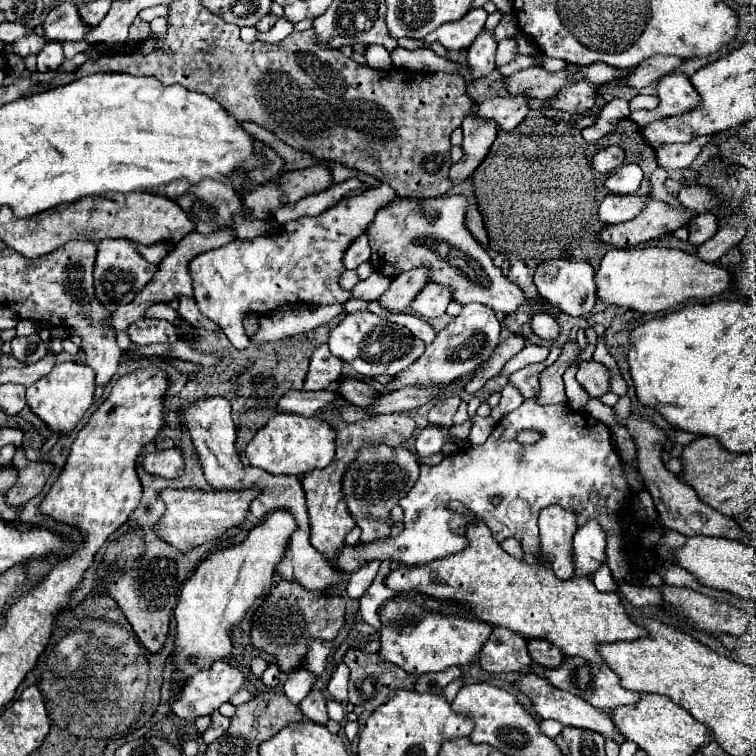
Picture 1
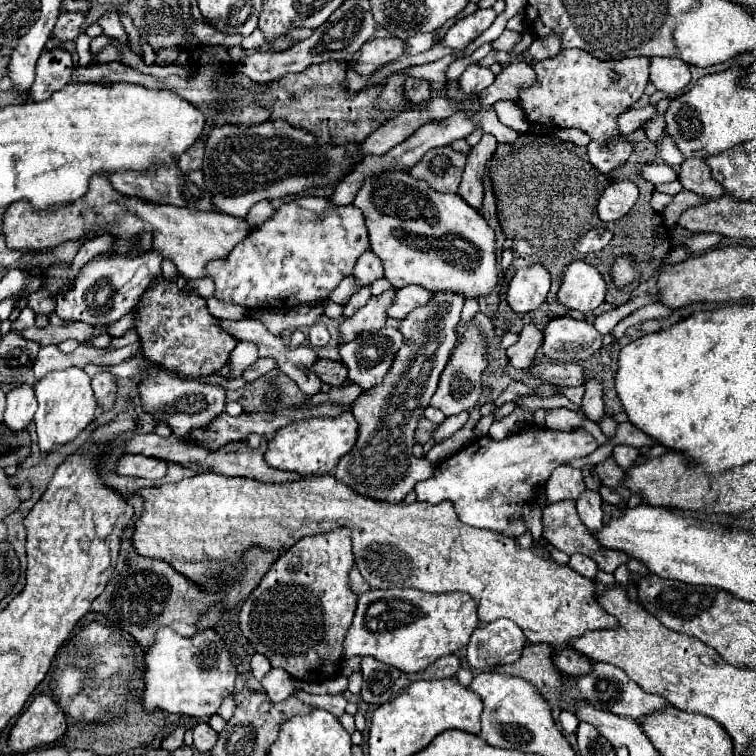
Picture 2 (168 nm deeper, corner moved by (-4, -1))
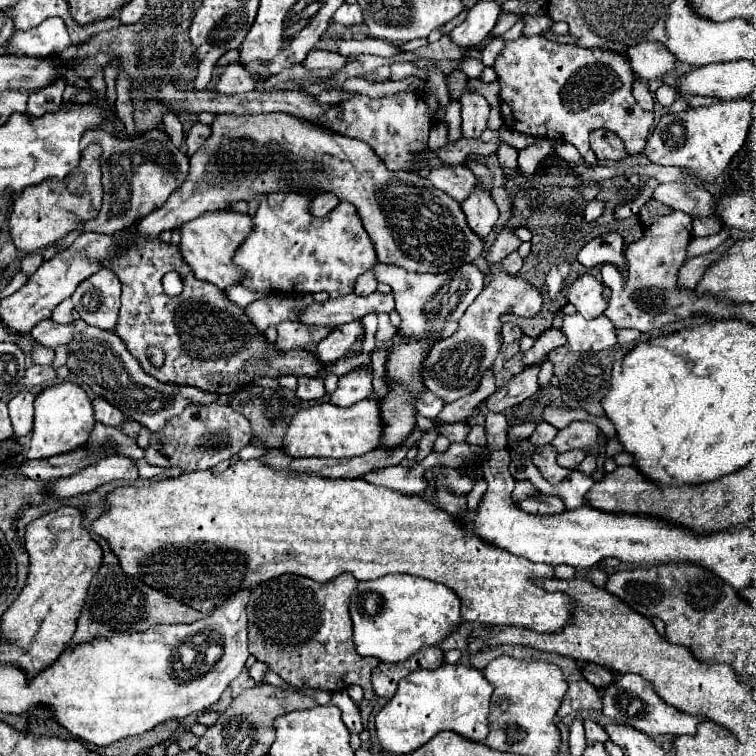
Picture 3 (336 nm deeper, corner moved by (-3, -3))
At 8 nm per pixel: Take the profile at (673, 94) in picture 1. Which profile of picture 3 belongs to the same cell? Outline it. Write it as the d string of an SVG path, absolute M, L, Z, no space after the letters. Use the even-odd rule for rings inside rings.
M639 42L627 50L627 58L633 66L633 72L643 80L661 78L667 72L675 70L677 64L669 50L665 50L659 42Z

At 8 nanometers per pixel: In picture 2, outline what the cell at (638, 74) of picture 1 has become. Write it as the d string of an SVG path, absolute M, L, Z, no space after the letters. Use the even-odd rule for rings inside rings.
M562 50L556 58L530 64L538 74L538 82L534 88L520 94L520 106L528 122L550 128L578 128L590 134L588 158L602 174L624 166L632 154L632 146L618 136L616 118L644 94L650 76L650 58L602 62L582 50ZM606 140L612 143L604 145Z

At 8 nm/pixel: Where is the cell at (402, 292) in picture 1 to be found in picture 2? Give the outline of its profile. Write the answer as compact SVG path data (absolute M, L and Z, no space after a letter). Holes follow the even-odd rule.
M394 288L380 296L372 296L364 308L340 324L340 342L350 342L362 332L378 332L378 328L386 324L386 308L390 306L390 300L394 300Z

